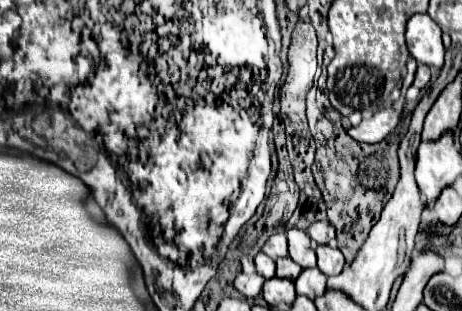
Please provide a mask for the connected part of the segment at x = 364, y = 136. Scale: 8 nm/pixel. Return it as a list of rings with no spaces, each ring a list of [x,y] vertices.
[[[385,108],[373,114],[369,120],[363,120],[359,126],[349,128],[349,136],[355,138],[357,142],[367,142],[367,144],[377,144],[385,136],[389,136],[401,120],[401,112],[395,108]]]

